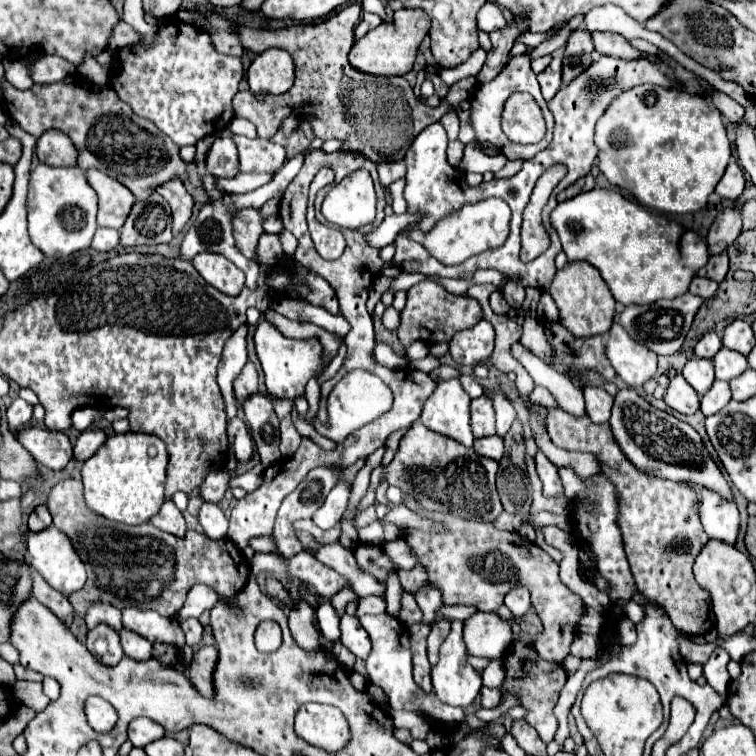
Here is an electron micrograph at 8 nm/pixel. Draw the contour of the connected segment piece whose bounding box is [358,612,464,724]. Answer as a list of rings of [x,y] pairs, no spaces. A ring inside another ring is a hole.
[[[382,612],[382,614],[364,614],[358,620],[364,626],[364,630],[370,634],[370,640],[372,640],[372,652],[366,660],[366,670],[368,670],[370,682],[380,686],[386,692],[390,706],[394,710],[426,712],[442,724],[460,724],[464,720],[462,708],[446,706],[446,704],[438,702],[438,698],[434,694],[422,694],[422,690],[412,680],[412,652],[410,652],[410,642],[408,642],[408,630],[398,618]]]

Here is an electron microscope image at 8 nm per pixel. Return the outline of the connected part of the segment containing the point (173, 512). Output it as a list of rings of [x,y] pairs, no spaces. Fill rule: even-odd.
[[[166,500],[164,506],[160,508],[160,512],[150,520],[156,528],[170,532],[174,536],[184,536],[186,534],[186,522],[182,512],[176,508],[176,504],[172,500]]]

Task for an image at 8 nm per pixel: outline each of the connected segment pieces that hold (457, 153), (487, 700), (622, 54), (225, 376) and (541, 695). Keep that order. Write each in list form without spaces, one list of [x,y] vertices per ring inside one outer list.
[[[460,140],[450,142],[450,144],[448,144],[448,162],[450,162],[454,168],[458,168],[462,156],[464,156],[464,144],[462,144]]]
[[[482,686],[482,690],[480,690],[480,700],[482,700],[482,706],[484,706],[484,708],[496,708],[498,702],[500,702],[500,692],[498,692],[496,688],[490,690],[490,688]]]
[[[594,32],[592,34],[594,40],[594,48],[600,54],[610,54],[610,56],[618,56],[618,58],[640,58],[644,56],[642,52],[634,50],[628,40],[624,40],[620,34],[614,32]]]
[[[240,326],[232,338],[224,346],[222,362],[218,366],[218,386],[226,404],[226,416],[230,418],[238,416],[236,398],[234,398],[234,378],[242,372],[242,366],[248,362],[246,358],[246,326]]]
[[[520,640],[514,642],[512,648],[506,652],[506,656],[502,658],[502,664],[504,664],[504,670],[506,670],[504,682],[498,688],[502,692],[502,702],[504,702],[506,692],[514,692],[518,696],[520,706],[526,710],[524,720],[538,732],[538,736],[544,742],[552,742],[552,738],[558,730],[558,720],[554,716],[554,706],[556,706],[558,694],[560,694],[560,690],[562,690],[562,686],[566,684],[566,678],[568,678],[564,666],[544,662],[540,658],[540,654],[536,652],[536,648],[524,644]]]

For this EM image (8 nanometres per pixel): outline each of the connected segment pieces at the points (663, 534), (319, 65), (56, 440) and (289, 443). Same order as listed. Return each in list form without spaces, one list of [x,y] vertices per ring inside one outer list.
[[[560,408],[546,410],[546,428],[550,440],[564,450],[582,450],[594,454],[600,462],[600,474],[608,478],[618,490],[618,526],[622,530],[624,550],[638,592],[644,598],[656,600],[656,604],[666,608],[670,620],[674,622],[674,626],[678,626],[680,632],[694,636],[710,632],[714,628],[710,594],[706,594],[706,590],[702,590],[702,586],[694,582],[692,574],[694,558],[708,540],[698,520],[696,494],[680,484],[650,478],[638,472],[620,452],[608,424],[592,424],[588,416],[572,418]]]
[[[352,2],[336,16],[314,26],[290,26],[280,30],[232,26],[246,50],[262,54],[268,48],[282,48],[292,56],[296,66],[296,82],[292,90],[278,96],[264,96],[262,100],[256,100],[252,92],[238,92],[234,96],[234,116],[250,120],[256,126],[258,136],[272,138],[278,132],[280,120],[284,116],[312,114],[314,118],[310,124],[314,134],[322,140],[340,138],[344,142],[342,150],[362,152],[376,164],[382,160],[404,160],[410,144],[420,134],[420,130],[438,122],[446,112],[456,110],[458,104],[472,94],[478,82],[474,76],[458,80],[450,86],[440,106],[432,108],[414,96],[412,86],[404,78],[370,76],[354,70],[348,62],[348,52],[354,44],[354,24],[360,16],[360,10],[362,4]]]
[[[24,428],[16,436],[20,442],[31,442],[31,454],[42,466],[62,470],[72,458],[72,444],[64,432],[52,432],[48,428]]]
[[[292,414],[280,420],[280,434],[282,434],[280,452],[284,458],[290,458],[290,454],[294,454],[294,450],[300,446],[300,440],[302,440],[302,436],[298,434],[298,430],[292,424]]]

